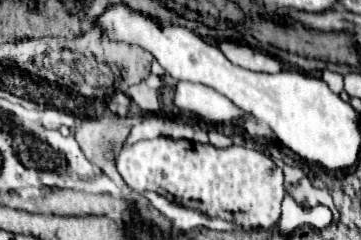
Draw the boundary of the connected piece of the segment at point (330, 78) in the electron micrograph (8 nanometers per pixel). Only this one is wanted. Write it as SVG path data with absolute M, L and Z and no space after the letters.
M325 69L321 72L321 80L323 80L335 94L339 94L339 92L343 90L343 76L341 76L341 74L335 74L335 72Z

